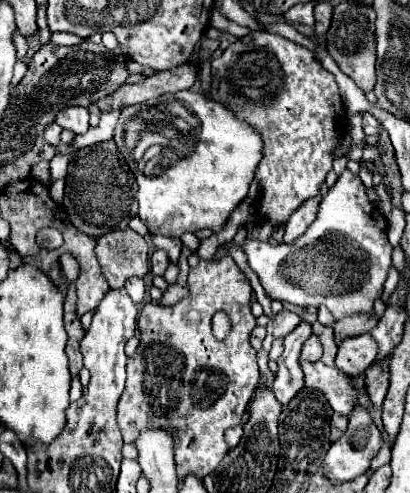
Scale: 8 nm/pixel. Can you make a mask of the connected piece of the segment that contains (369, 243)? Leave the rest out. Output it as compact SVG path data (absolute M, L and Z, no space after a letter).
M348 169L320 201L316 221L294 245L280 243L272 247L260 239L246 237L241 248L250 269L256 271L272 299L282 299L298 307L326 305L334 319L372 311L374 299L382 295L392 255L384 217L368 201L360 177Z

